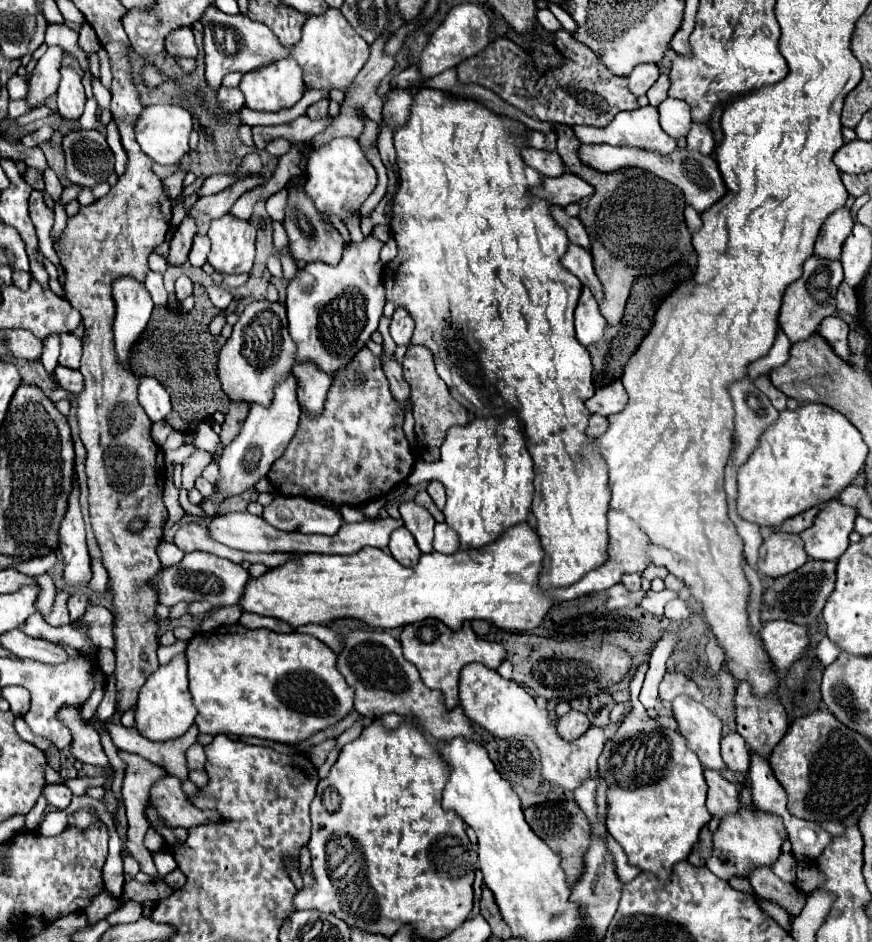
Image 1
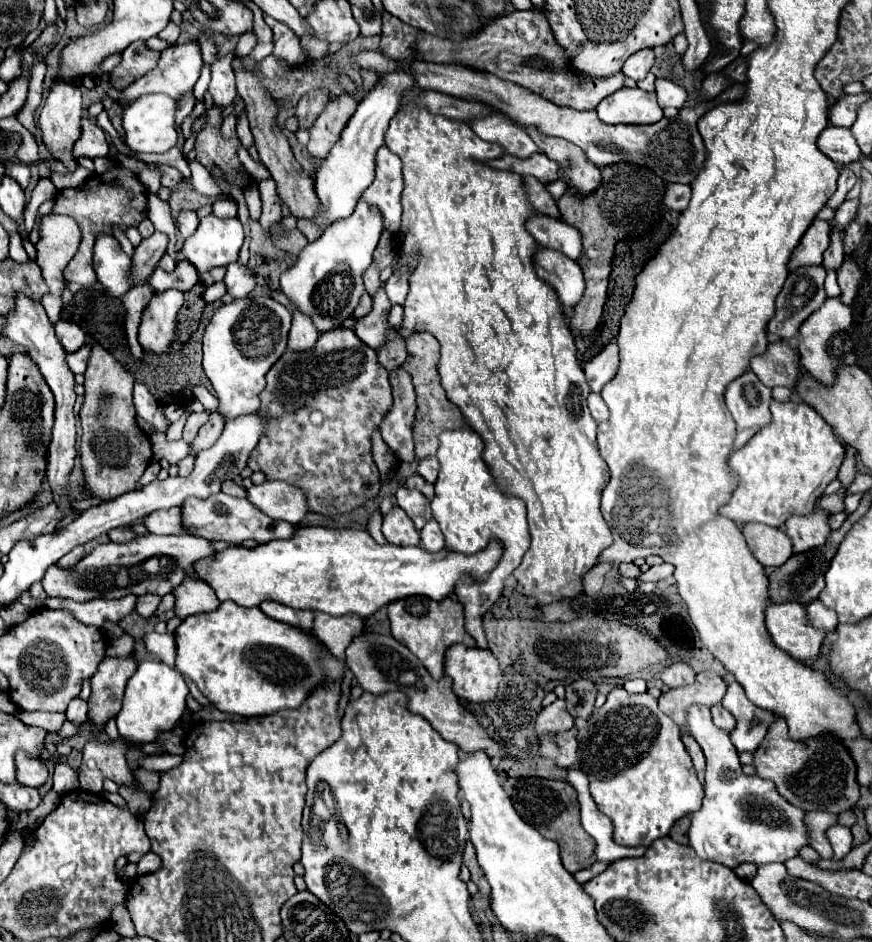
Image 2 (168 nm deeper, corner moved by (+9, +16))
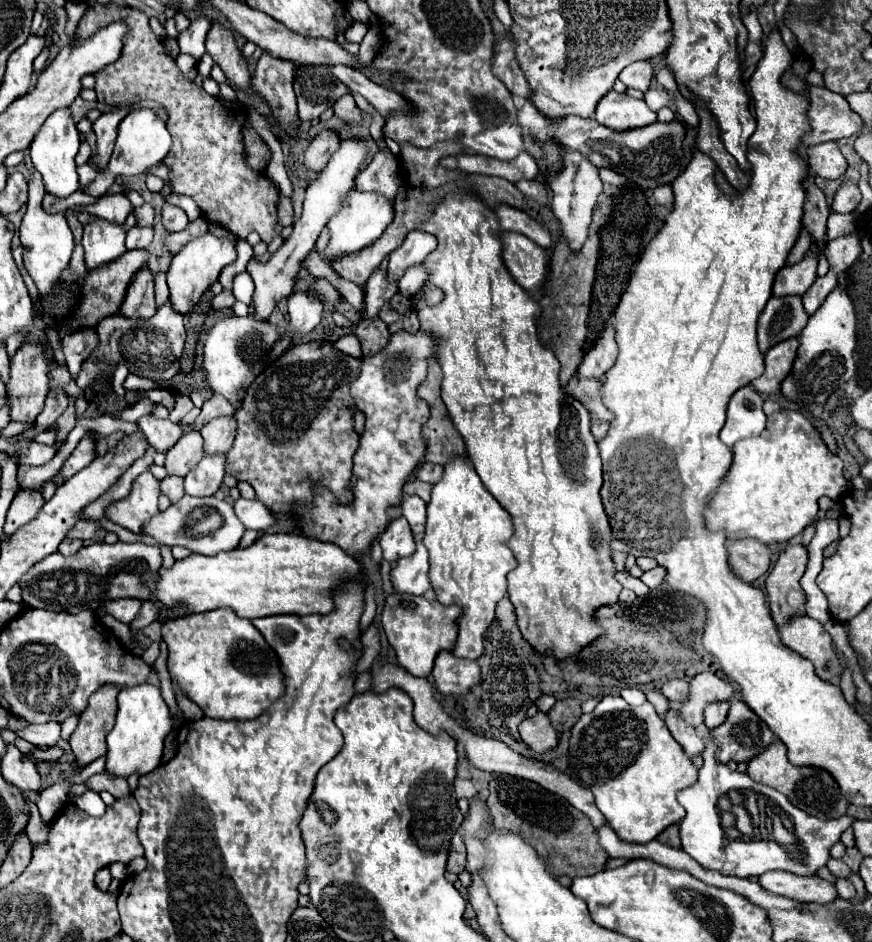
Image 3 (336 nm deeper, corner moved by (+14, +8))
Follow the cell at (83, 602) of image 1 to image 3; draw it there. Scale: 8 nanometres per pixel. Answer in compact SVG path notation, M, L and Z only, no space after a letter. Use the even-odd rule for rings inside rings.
M64 540L62 544L60 544L60 548L58 548L58 552L62 554L62 556L72 556L72 554L76 554L80 548L82 548L82 540Z

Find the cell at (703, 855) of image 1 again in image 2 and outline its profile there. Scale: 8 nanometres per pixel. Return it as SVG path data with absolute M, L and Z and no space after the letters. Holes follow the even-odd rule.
M689 816L677 820L677 822L673 824L669 836L671 836L671 840L675 840L675 842L679 842L679 844L687 844L687 842L689 842L689 840L687 840L687 830L689 830Z

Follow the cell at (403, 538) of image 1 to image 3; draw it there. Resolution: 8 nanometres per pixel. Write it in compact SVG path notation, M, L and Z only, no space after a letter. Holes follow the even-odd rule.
M400 516L388 524L384 534L380 536L380 546L384 550L384 560L388 560L388 562L396 562L416 550L414 536L412 536L408 520L404 516Z

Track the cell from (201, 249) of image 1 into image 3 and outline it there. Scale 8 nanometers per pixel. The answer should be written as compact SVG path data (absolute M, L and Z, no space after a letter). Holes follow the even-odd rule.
M164 204L162 208L162 224L168 232L182 232L188 224L188 216L182 208L176 208L172 204Z

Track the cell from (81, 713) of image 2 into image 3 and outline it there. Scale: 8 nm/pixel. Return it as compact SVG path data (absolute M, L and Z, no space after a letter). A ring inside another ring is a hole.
M48 722L42 726L26 726L24 730L18 730L16 734L28 742L32 742L38 748L50 748L60 740L60 722Z

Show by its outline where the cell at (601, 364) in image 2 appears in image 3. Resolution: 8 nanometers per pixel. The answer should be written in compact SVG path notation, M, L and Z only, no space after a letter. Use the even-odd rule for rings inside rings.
M606 326L600 340L594 344L594 348L586 352L586 356L578 368L578 374L582 378L602 380L604 374L614 366L616 356L618 356L618 346L614 340L614 328Z

